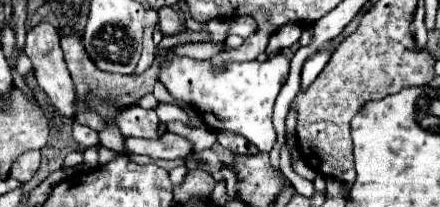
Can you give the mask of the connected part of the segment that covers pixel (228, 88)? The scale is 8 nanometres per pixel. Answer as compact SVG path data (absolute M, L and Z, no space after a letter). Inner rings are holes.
M161 51L163 57L159 81L167 87L171 97L185 107L201 111L201 119L213 131L233 131L251 141L259 151L269 153L275 145L275 129L271 123L273 105L281 85L289 75L289 57L273 55L267 61L227 61L223 67L215 67L211 59L197 61L191 57L177 57L169 51Z

